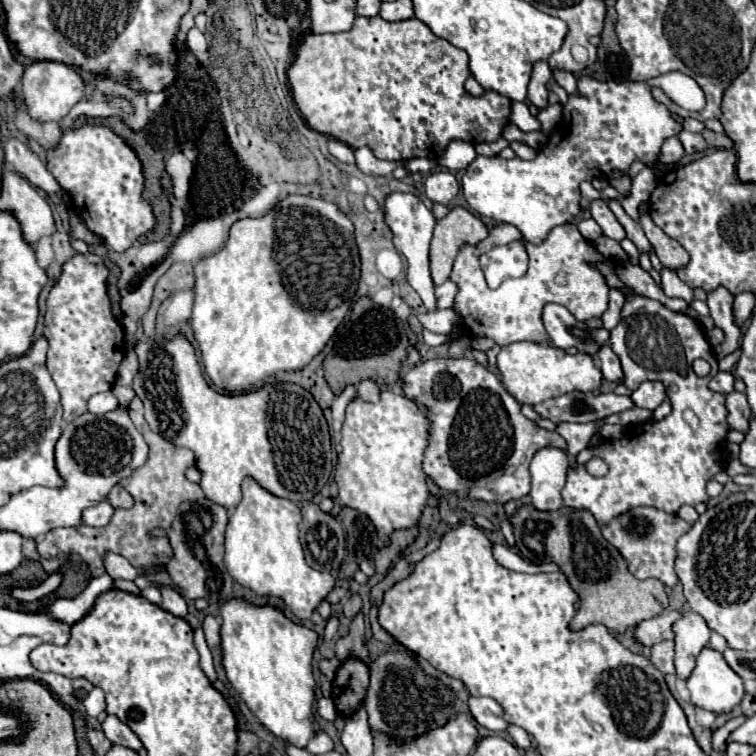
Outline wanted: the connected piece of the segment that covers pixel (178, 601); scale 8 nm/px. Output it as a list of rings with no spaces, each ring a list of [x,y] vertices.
[[[164,585],[164,587],[160,587],[160,593],[162,593],[162,597],[164,597],[162,609],[170,611],[170,613],[176,615],[176,617],[186,617],[186,613],[188,613],[186,601],[184,601],[184,597],[182,597],[176,589],[172,589],[170,585]]]

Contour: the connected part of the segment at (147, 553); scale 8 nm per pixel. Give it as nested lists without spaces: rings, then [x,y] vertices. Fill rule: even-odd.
[[[138,397],[132,399],[128,413],[130,413],[132,423],[136,425],[136,429],[142,433],[142,437],[146,439],[146,443],[150,447],[146,463],[140,469],[136,469],[132,473],[132,477],[120,481],[120,485],[132,495],[134,507],[130,511],[122,511],[122,509],[116,511],[110,525],[106,525],[102,529],[84,529],[82,525],[68,527],[68,529],[52,529],[38,543],[38,551],[42,557],[56,557],[58,553],[72,553],[72,557],[78,559],[80,563],[88,563],[92,577],[100,577],[106,573],[104,565],[102,565],[104,551],[120,553],[122,557],[130,559],[130,563],[140,565],[140,567],[150,567],[150,565],[164,567],[172,555],[172,549],[164,537],[154,537],[152,531],[154,529],[170,529],[180,503],[196,501],[196,499],[204,497],[204,491],[200,489],[200,485],[190,483],[184,475],[186,469],[194,467],[194,463],[196,463],[192,451],[188,451],[184,447],[176,447],[174,443],[166,441],[162,435],[156,435],[144,419],[144,407]]]

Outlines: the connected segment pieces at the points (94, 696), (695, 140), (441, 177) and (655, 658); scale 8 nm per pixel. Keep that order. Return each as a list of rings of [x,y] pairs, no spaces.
[[[94,687],[88,695],[86,695],[86,699],[82,701],[84,703],[84,707],[86,707],[86,713],[90,715],[90,717],[96,717],[98,713],[102,713],[104,711],[104,691],[100,689],[100,687]]]
[[[682,131],[680,135],[678,135],[678,139],[682,141],[682,145],[684,145],[684,149],[686,149],[686,153],[696,153],[696,151],[706,151],[706,141],[704,141],[704,137],[700,135],[700,133],[690,133],[690,131]]]
[[[436,171],[432,173],[426,183],[426,197],[432,201],[432,203],[442,203],[442,205],[448,205],[460,191],[460,185],[456,181],[456,177],[448,171]]]
[[[662,641],[662,643],[656,643],[652,647],[652,655],[650,655],[650,661],[652,665],[668,675],[668,673],[674,673],[674,641]]]

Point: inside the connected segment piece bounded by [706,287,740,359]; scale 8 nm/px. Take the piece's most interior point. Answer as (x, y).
(720, 301)

